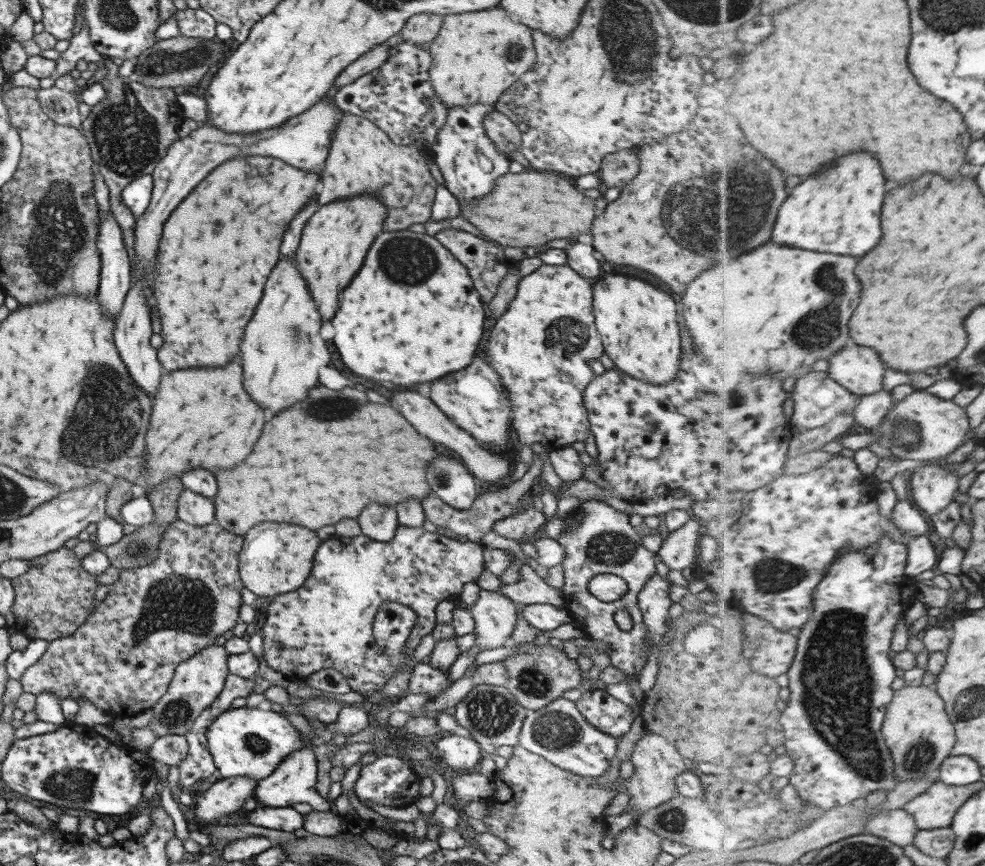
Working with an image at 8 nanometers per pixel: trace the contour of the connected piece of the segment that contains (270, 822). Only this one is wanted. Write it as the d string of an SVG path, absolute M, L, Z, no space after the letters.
M260 807L244 814L241 811L239 813L245 817L247 823L272 830L292 833L303 827L303 814L298 813L294 807Z

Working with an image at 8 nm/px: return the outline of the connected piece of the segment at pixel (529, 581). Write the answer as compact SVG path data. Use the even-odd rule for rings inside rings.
M529 565L521 568L521 579L517 583L505 584L499 588L500 594L510 598L516 605L550 604L564 607L564 596L560 586L552 588L536 574Z

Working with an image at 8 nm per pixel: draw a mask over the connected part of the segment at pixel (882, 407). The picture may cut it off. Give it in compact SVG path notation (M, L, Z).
M882 389L876 394L860 396L856 412L854 412L857 429L870 431L872 427L882 425L882 419L886 417L892 406L891 390Z

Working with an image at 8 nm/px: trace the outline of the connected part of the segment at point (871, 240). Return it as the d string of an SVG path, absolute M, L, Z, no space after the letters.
M872 152L840 158L836 166L828 166L828 170L822 170L800 184L788 202L781 206L774 240L786 246L825 253L866 256L884 236L882 210L888 196L886 186L888 180L884 168Z

